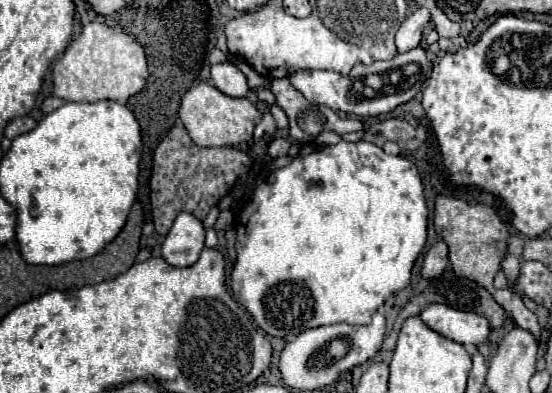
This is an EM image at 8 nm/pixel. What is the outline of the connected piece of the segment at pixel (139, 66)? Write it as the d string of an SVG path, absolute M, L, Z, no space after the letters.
M92 21L68 45L60 61L54 63L54 95L64 101L102 101L112 99L126 103L128 97L144 89L148 79L148 63L144 47L124 33L122 27L108 27L106 23Z

